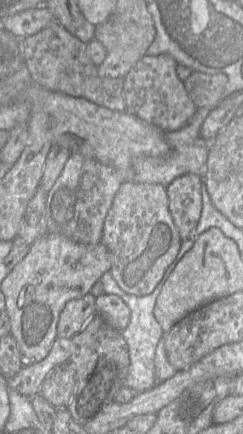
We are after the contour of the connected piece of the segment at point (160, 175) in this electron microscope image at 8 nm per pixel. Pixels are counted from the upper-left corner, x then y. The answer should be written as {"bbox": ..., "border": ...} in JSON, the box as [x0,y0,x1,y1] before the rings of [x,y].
{"bbox":[132,108,212,187],"border":[[[197,108],[190,121],[175,131],[165,132],[165,139],[169,150],[162,156],[137,156],[132,161],[133,179],[139,183],[162,184],[167,187],[174,179],[184,174],[198,174],[203,176],[208,157],[208,141],[200,136],[200,129],[212,109]]]}

